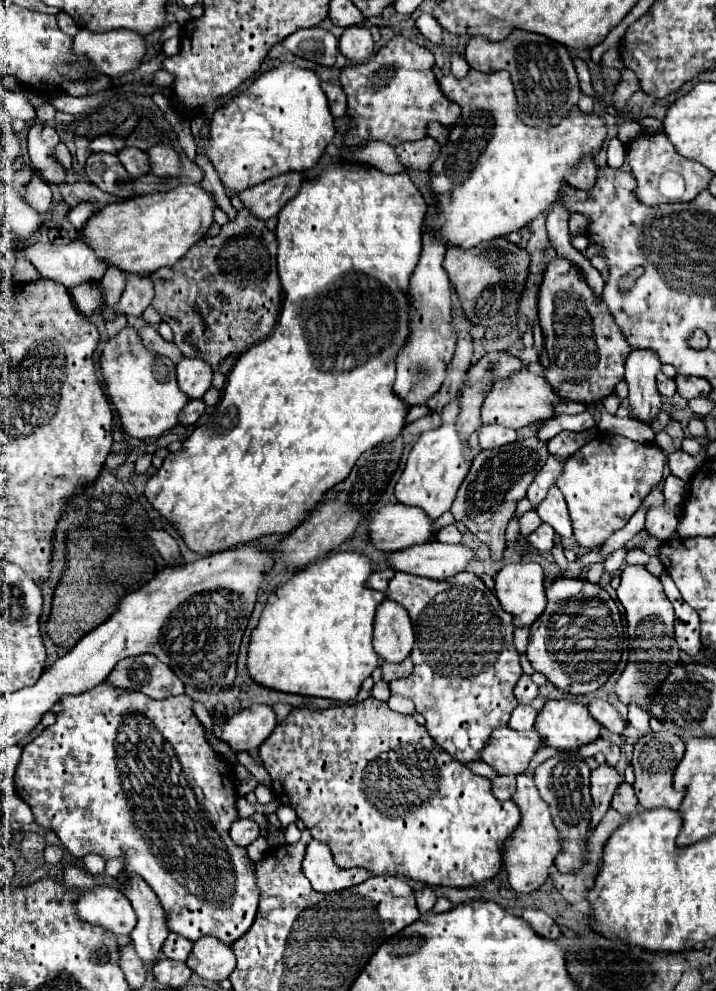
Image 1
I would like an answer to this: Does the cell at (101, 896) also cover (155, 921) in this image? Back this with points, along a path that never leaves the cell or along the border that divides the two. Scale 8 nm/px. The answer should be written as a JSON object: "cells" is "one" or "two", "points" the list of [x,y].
{"cells":"two","points":[[119,891],[122,891],[123,895],[125,895],[125,897],[129,899],[138,917],[137,926],[133,929],[133,932],[130,935]]}

